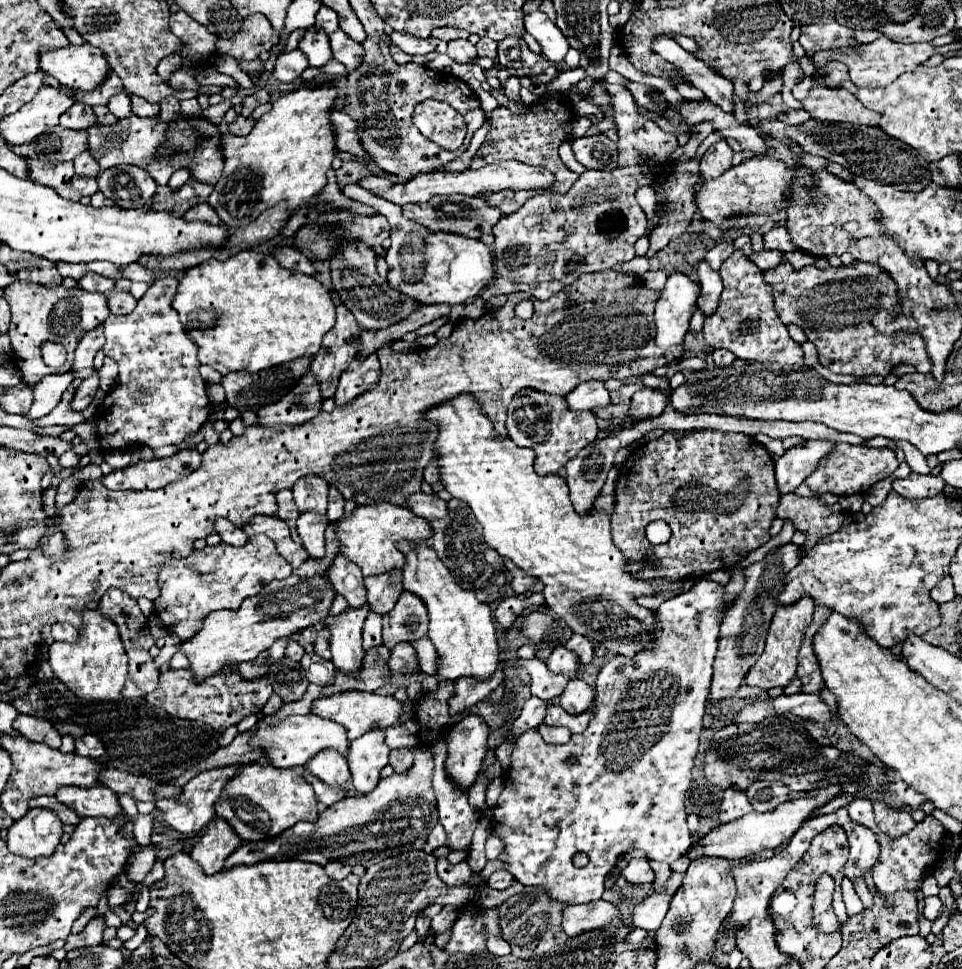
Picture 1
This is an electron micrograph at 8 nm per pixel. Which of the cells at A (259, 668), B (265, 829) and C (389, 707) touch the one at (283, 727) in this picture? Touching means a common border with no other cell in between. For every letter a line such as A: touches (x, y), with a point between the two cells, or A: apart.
A: apart
B: touches (281, 768)
C: touches (335, 722)

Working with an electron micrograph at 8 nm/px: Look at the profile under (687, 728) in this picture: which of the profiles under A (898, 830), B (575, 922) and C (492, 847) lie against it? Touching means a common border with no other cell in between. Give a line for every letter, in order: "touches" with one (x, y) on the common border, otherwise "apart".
A: apart
B: touches (584, 903)
C: touches (500, 839)

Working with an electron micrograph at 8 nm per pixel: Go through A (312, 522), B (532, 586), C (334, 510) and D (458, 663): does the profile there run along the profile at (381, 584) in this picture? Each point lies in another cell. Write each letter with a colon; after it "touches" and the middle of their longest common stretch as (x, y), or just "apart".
A: apart
B: apart
C: apart
D: touches (402, 579)

